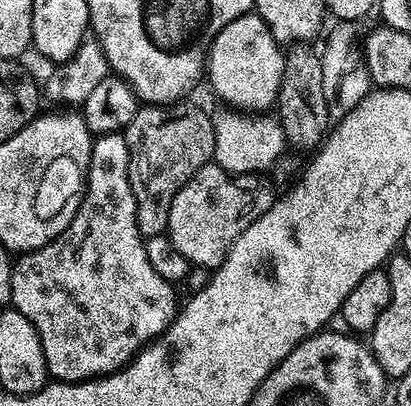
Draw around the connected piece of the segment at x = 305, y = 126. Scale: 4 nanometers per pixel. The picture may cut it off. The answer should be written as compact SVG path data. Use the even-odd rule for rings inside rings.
M291 45L285 51L282 80L277 96L276 111L280 125L283 128L285 143L292 149L317 149L327 137L330 128L328 124L328 108L330 100L326 85L326 73L321 57L308 50L307 45Z

